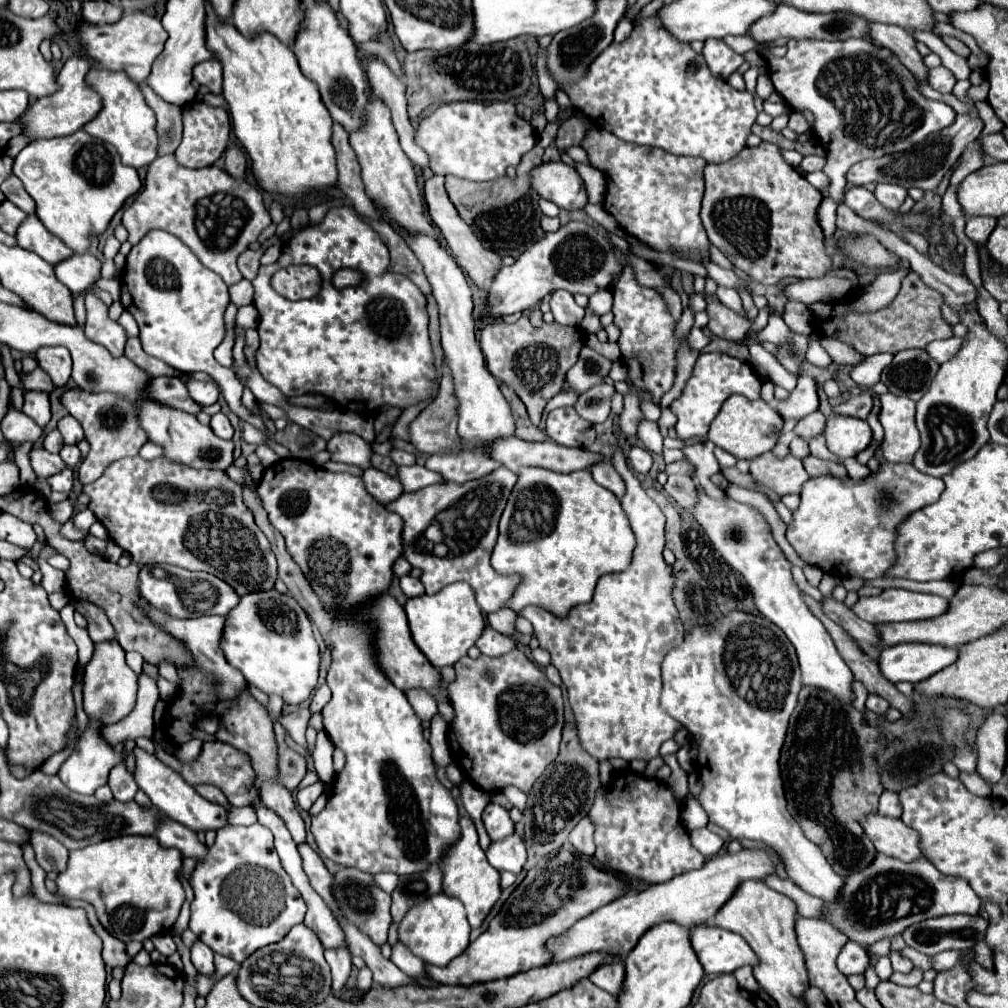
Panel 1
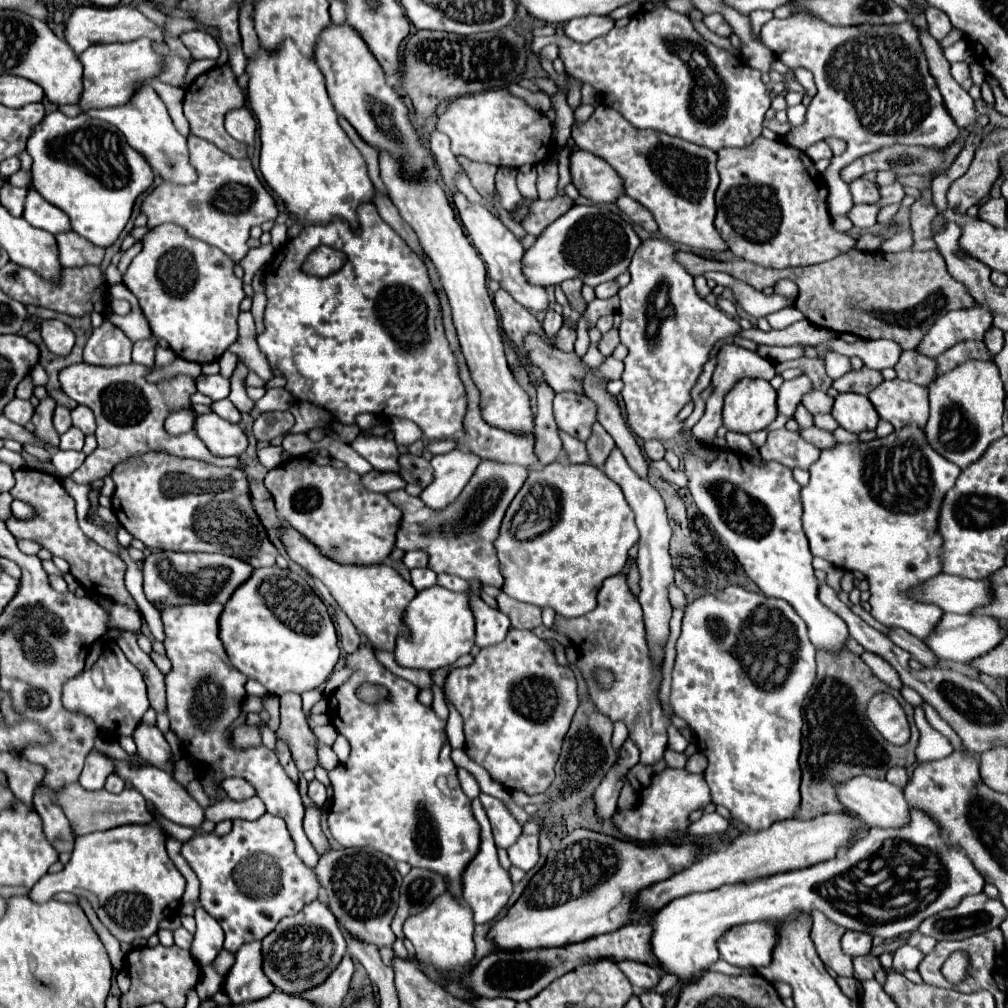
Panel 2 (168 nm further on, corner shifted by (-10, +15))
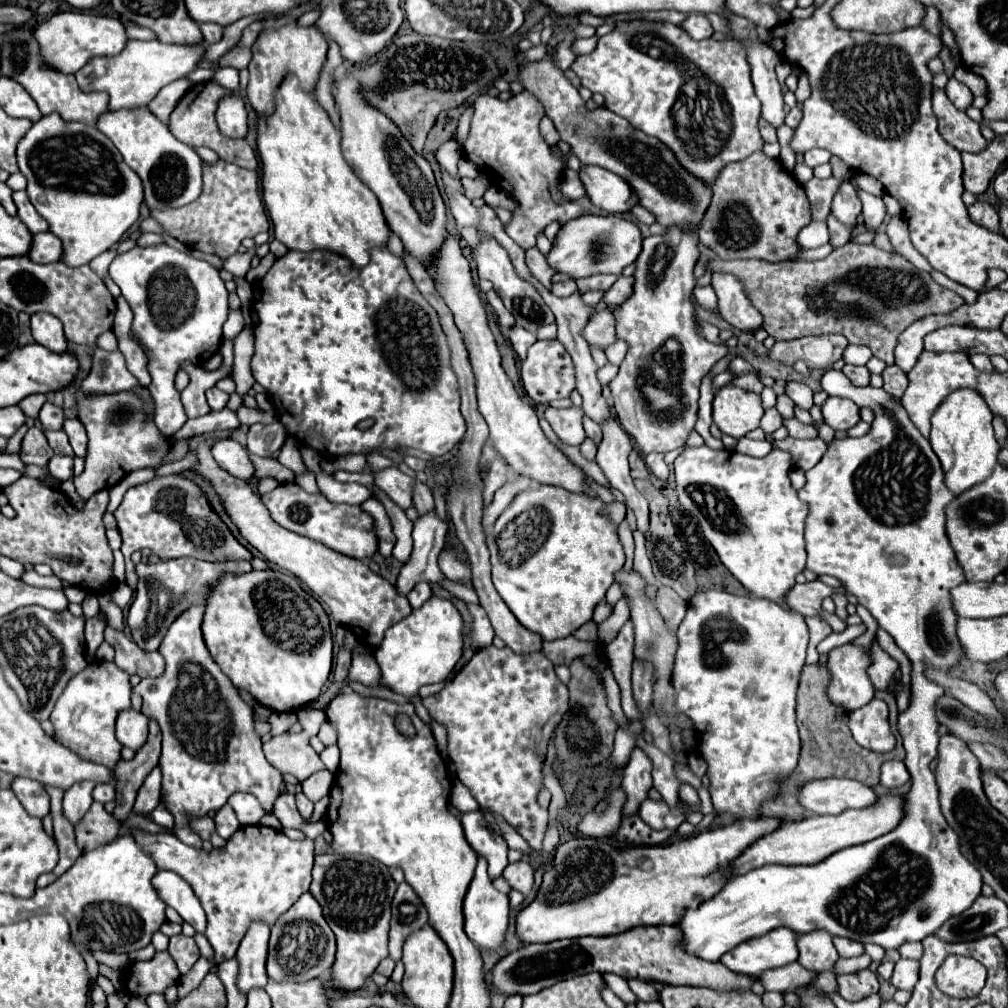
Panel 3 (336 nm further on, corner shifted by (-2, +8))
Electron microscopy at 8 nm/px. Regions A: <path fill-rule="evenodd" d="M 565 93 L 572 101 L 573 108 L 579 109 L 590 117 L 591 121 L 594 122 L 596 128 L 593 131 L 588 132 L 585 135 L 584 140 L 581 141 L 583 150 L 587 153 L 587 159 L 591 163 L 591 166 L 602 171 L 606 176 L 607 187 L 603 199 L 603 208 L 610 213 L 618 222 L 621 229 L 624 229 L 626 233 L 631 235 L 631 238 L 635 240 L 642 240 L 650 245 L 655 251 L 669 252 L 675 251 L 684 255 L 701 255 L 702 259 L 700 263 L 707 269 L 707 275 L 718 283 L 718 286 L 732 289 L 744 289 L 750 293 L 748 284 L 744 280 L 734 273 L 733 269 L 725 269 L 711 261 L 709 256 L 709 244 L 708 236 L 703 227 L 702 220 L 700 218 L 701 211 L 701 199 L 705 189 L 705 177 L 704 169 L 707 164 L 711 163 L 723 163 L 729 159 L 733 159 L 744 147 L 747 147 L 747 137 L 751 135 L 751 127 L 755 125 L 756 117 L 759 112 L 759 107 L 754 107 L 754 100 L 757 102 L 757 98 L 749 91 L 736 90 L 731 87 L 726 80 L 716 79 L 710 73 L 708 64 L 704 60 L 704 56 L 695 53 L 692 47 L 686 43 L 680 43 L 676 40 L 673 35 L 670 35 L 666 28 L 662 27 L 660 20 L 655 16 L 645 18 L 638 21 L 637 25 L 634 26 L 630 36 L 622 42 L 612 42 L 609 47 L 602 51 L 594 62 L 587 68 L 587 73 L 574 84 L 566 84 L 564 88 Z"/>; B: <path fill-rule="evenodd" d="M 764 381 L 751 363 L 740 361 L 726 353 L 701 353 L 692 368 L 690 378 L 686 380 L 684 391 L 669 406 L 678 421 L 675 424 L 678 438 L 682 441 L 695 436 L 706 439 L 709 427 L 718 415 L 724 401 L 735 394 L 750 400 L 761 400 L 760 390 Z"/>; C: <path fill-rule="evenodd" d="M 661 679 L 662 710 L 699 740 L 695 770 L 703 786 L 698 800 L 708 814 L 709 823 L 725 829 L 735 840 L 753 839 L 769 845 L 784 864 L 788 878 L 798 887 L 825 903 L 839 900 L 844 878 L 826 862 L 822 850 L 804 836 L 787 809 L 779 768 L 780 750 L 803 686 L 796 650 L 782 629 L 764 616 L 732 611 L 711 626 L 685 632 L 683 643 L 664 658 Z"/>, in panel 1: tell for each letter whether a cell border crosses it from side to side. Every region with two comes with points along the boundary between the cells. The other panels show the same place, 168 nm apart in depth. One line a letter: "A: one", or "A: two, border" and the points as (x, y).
A: two, border (596, 127), (609, 130), (628, 142), (658, 146), (673, 154), (699, 156), (707, 163)
B: one
C: one

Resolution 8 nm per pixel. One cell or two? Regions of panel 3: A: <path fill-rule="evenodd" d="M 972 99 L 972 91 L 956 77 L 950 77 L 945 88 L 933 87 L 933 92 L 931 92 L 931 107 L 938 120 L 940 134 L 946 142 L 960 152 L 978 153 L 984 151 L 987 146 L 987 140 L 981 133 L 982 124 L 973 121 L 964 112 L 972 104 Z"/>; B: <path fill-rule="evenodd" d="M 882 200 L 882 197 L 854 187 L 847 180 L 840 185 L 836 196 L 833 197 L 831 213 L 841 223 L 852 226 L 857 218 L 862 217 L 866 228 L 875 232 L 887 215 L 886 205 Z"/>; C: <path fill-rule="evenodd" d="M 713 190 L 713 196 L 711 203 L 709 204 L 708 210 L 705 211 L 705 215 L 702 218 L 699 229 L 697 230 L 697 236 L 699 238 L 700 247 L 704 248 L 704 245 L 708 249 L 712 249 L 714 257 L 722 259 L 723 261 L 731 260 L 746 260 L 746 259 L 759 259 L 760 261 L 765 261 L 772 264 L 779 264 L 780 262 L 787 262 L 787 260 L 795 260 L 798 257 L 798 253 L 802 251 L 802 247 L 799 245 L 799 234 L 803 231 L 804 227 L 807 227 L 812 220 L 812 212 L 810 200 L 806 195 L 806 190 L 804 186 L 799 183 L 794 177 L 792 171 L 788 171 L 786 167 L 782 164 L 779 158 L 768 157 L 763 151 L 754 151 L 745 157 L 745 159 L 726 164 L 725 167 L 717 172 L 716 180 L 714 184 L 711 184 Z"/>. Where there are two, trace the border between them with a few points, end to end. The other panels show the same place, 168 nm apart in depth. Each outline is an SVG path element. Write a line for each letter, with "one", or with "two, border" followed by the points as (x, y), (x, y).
A: two, border (945, 88), (947, 98), (963, 111)
B: two, border (857, 188), (857, 197), (861, 202), (861, 216)
C: one

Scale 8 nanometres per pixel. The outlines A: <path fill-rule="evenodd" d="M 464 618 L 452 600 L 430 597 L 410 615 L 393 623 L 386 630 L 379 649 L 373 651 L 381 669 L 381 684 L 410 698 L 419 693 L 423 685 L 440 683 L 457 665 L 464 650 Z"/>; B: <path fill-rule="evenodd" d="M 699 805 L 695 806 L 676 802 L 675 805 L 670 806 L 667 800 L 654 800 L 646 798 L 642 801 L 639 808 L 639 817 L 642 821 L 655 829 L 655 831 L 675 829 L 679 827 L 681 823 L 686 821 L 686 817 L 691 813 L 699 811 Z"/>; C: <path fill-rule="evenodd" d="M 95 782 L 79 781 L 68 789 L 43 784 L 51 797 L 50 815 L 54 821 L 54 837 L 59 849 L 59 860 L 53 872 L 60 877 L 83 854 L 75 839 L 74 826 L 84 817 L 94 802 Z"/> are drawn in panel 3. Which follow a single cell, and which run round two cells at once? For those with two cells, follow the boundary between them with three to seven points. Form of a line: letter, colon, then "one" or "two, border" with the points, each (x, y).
A: one
B: one
C: two, border (65, 790), (61, 806), (64, 816), (73, 826)

